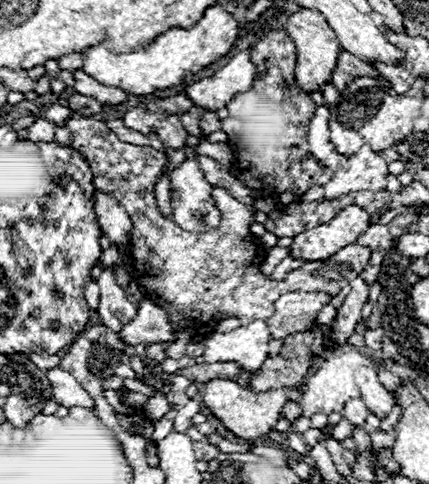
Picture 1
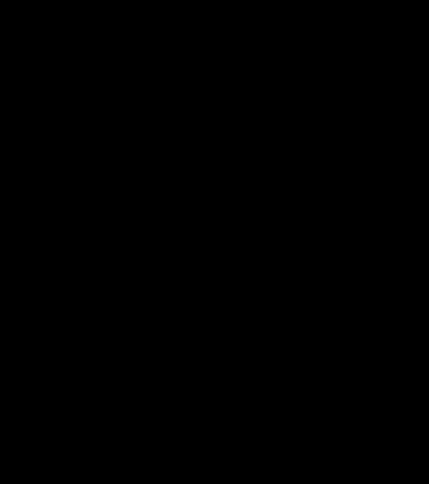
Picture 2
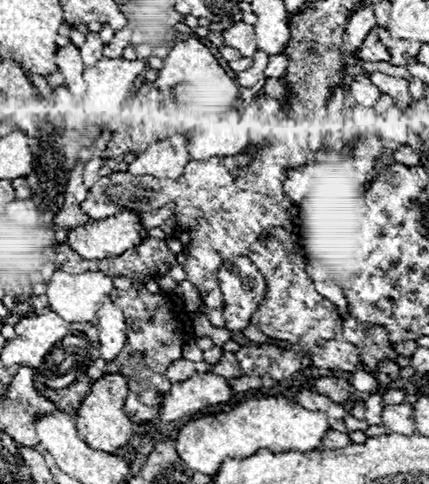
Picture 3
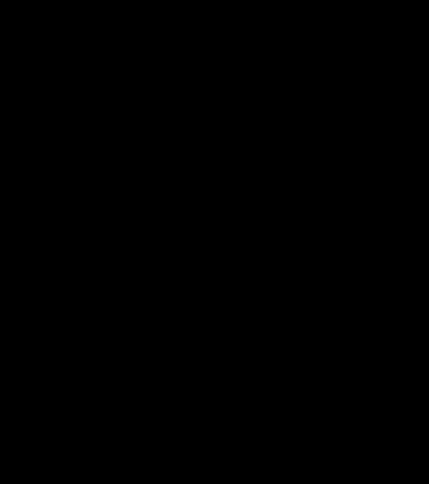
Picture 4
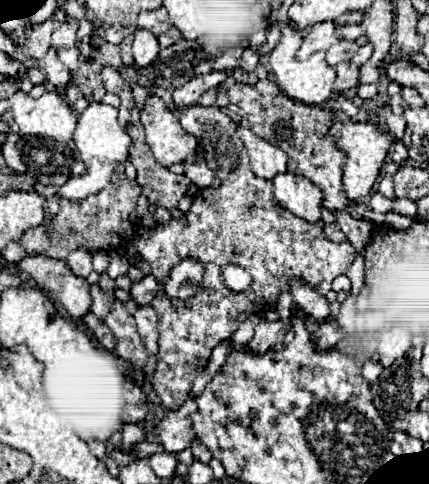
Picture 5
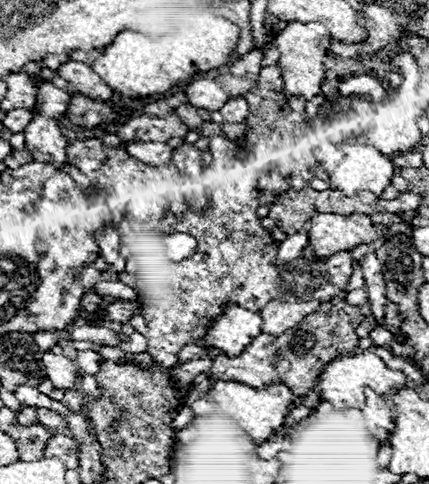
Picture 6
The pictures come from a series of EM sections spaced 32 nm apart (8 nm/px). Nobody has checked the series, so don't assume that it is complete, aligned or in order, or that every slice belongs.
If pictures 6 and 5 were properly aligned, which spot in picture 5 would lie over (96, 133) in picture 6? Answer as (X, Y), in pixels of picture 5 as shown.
(149, 385)

